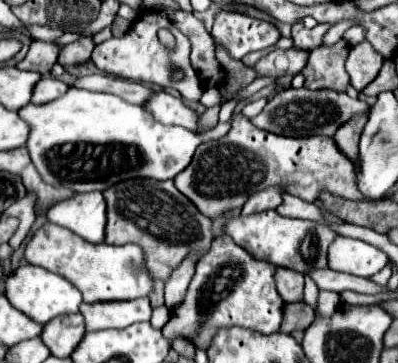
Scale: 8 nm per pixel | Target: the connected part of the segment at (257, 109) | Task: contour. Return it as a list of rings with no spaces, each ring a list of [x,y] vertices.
[[[261,98],[261,99],[253,101],[253,102],[249,102],[245,105],[245,107],[241,111],[241,113],[245,117],[251,119],[262,112],[262,110],[266,106],[267,102],[268,101],[264,98]]]

